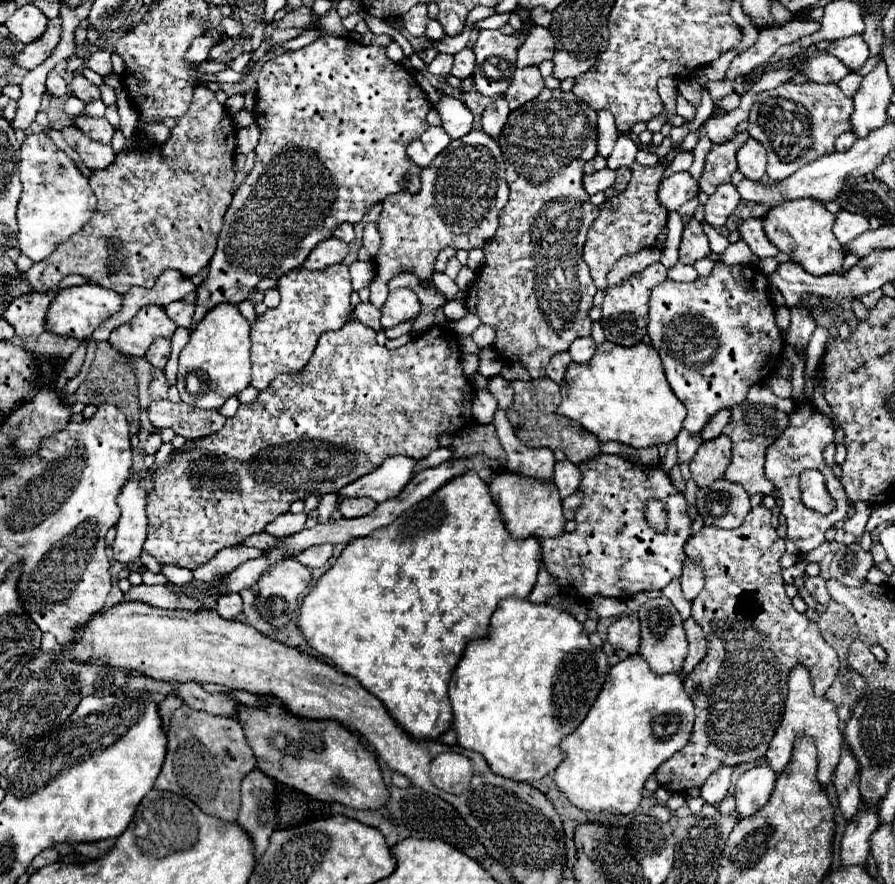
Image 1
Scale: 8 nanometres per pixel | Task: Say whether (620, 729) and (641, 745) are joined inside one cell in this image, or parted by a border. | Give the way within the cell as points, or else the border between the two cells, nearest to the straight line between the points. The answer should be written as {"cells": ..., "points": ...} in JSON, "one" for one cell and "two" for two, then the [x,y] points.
{"cells":"one","points":[[632,747]]}

